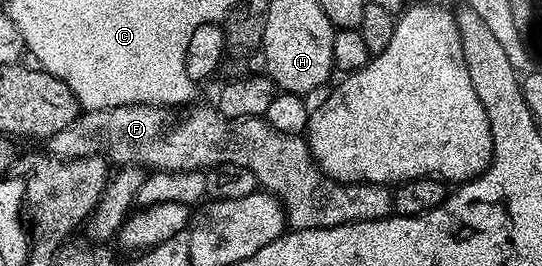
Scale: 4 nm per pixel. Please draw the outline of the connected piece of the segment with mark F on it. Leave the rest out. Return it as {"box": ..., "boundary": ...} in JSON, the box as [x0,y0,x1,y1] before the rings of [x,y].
{"box":[49,104,392,229],"boundary":[[[148,104],[117,106],[105,110],[84,111],[65,130],[51,137],[49,148],[64,160],[76,160],[82,156],[104,156],[115,166],[138,166],[156,172],[180,172],[214,170],[220,166],[243,168],[257,178],[259,188],[266,190],[279,199],[283,205],[283,215],[288,229],[332,228],[342,224],[352,224],[362,220],[386,220],[392,215],[390,187],[381,184],[342,184],[340,180],[329,178],[311,156],[311,147],[303,136],[290,136],[273,130],[266,119],[254,116],[244,120],[225,118],[218,107],[195,108],[188,116],[171,124],[168,109],[154,108]]]}

